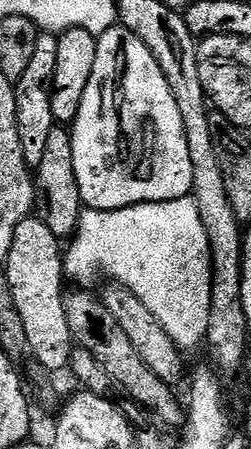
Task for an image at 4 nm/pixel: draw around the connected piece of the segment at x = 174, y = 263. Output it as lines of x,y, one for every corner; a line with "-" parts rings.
185,198
182,200
164,200
160,204
135,204
129,208
119,208
118,210
110,210
103,212
97,208
88,208
80,213
80,224
76,228
75,236
71,237
69,246
66,248
66,259
64,262
64,271
69,281
77,280
77,285
88,286
92,279
99,272
105,272
109,277
109,281
115,282
128,288
138,298
142,298
142,302
146,306
146,310
150,310
150,314
154,314
154,318
166,330
166,334
170,334
170,338
181,350
187,348
196,348
205,343
208,338
208,327
210,326
210,302
212,301
212,251
208,248
208,235
202,226
202,218
198,214
198,206
195,200

